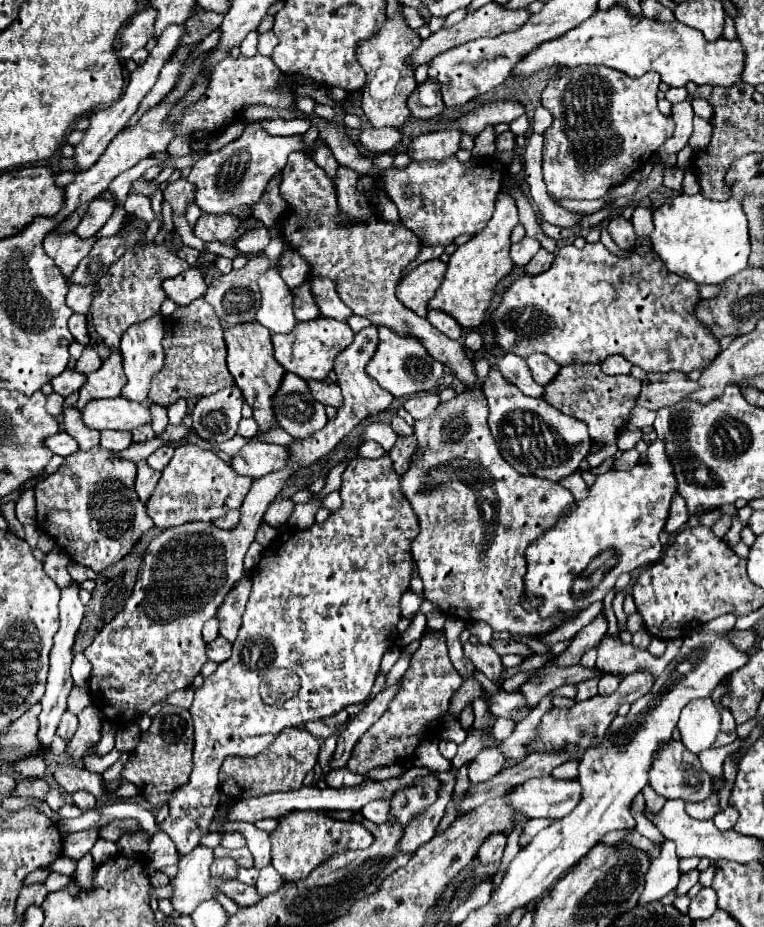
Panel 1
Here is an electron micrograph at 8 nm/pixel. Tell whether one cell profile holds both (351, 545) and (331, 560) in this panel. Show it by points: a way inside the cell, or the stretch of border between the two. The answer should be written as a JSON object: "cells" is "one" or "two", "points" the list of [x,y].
{"cells":"one","points":[[339,552]]}

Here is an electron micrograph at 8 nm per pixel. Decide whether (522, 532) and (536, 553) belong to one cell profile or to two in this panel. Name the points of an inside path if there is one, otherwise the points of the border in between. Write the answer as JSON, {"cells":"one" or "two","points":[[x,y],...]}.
{"cells":"two","points":[[525,591],[525,552],[529,544],[532,544],[537,538],[540,538],[540,535],[547,533],[562,520]]}

